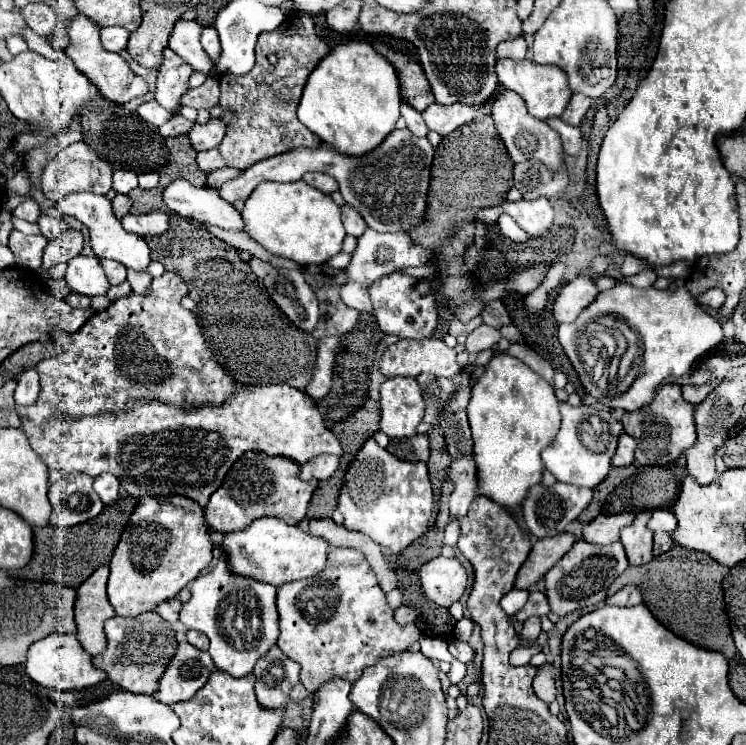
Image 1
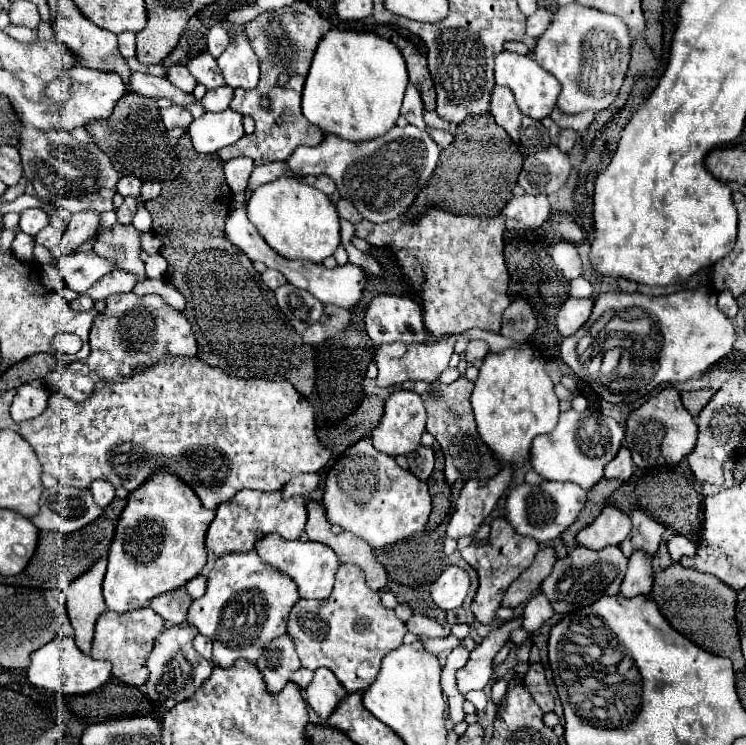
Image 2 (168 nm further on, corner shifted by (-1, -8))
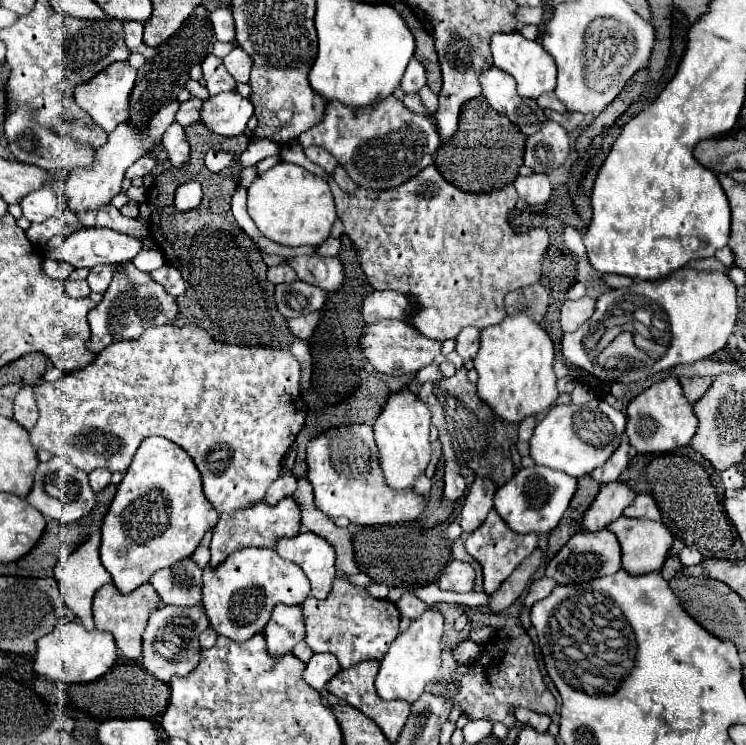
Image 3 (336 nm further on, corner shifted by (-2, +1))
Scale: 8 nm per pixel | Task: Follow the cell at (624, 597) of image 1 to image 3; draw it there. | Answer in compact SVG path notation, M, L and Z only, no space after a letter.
M618 517L608 525L616 533L622 547L622 569L632 575L652 573L662 569L668 549L672 547L672 533L658 521Z

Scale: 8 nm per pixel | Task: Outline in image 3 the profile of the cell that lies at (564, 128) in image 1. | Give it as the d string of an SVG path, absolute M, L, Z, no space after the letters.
M544 109L544 113L546 113L548 119L560 123L566 131L574 131L582 123L582 119L584 119L584 115L580 115L580 113L556 113L552 109Z

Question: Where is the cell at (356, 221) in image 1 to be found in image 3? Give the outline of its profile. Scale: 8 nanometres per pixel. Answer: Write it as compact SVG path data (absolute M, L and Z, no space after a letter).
M336 167L332 175L334 175L336 183L338 183L338 185L340 185L344 191L354 191L354 189L356 189L356 185L354 185L354 181L350 181L350 177L348 177L346 169L342 169L342 167Z

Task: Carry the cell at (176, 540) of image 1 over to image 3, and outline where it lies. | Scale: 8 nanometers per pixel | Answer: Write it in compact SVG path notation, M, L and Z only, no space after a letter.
M146 437L146 441L142 441L142 445L138 447L138 453L134 455L130 467L126 469L124 479L120 481L116 495L108 507L108 513L104 515L100 561L112 575L114 585L122 593L132 593L136 587L148 583L154 571L170 567L176 561L190 557L194 549L200 545L204 533L212 529L216 521L218 513L214 511L210 501L206 501L200 483L200 473L196 465L190 461L188 453L172 441L166 441L164 437Z

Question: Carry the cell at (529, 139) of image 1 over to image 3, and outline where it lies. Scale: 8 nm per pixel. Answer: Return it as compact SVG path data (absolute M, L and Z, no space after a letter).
M496 67L486 69L480 75L480 87L488 105L514 121L524 135L536 133L546 121L544 111L534 99L524 99L516 93L516 81L506 71Z

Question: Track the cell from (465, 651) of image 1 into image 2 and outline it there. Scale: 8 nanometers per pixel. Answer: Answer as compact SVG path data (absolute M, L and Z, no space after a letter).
M523 618L507 620L501 626L497 626L487 638L481 640L481 644L469 654L469 660L463 668L457 670L457 688L461 694L467 694L469 690L483 690L491 678L493 672L493 658L503 648L503 644L511 638L511 632L523 628Z

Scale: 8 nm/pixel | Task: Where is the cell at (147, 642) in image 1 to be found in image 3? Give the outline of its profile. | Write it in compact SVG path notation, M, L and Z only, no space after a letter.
M106 583L94 595L94 621L96 621L96 629L110 631L114 635L114 639L116 639L120 655L124 655L126 659L136 661L136 659L142 657L142 633L144 633L146 621L148 621L150 613L154 609L158 609L158 605L160 605L160 597L152 589L150 583L140 585L138 589L134 589L134 593L128 593L128 595L118 593L114 583Z

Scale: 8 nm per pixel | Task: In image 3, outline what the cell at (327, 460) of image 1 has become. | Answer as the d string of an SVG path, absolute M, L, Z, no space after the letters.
M282 475L282 477L278 477L278 479L274 481L274 485L270 485L264 501L266 501L268 505L274 505L274 503L278 503L280 499L290 497L290 495L294 493L294 489L296 489L296 477L294 477L294 475Z

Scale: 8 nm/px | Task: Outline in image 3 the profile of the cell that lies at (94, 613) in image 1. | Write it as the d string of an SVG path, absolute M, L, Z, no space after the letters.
M92 531L72 553L64 563L58 563L54 569L56 581L60 585L62 597L66 601L66 605L76 613L76 617L80 619L80 623L86 629L94 629L94 619L92 619L92 597L94 593L112 581L110 573L104 569L104 565L100 565L100 533Z

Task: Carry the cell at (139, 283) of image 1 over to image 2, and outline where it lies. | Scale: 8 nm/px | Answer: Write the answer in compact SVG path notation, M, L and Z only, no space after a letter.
M115 224L105 230L105 234L97 234L95 238L95 254L109 258L111 262L115 262L117 270L135 274L141 280L145 278L145 268L139 258L139 250L139 232L131 224Z

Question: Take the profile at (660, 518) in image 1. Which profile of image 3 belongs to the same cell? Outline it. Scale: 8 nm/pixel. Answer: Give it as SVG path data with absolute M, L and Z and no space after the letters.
M684 547L684 549L680 551L680 561L682 561L682 565L698 565L702 559L704 559L704 555L702 555L698 549Z

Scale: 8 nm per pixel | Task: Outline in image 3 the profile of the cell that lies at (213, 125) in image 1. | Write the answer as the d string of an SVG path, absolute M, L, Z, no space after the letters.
M238 91L220 93L204 101L202 123L218 135L234 137L244 133L246 123L254 115L254 105L250 99L244 99Z

